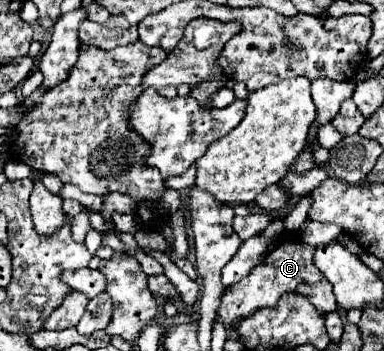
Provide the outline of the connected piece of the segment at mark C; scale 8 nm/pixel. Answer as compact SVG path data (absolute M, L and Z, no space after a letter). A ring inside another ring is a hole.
M284 231L278 239L276 249L242 281L238 281L236 285L232 285L232 289L226 289L222 295L222 305L218 309L222 323L226 327L232 327L238 319L262 309L262 307L274 307L280 299L280 295L284 295L286 291L296 291L306 295L312 305L322 313L330 313L336 311L336 299L332 293L332 285L328 283L328 279L318 271L318 267L314 265L312 257L314 257L314 249L310 245L300 243L298 237L292 237L292 233Z

